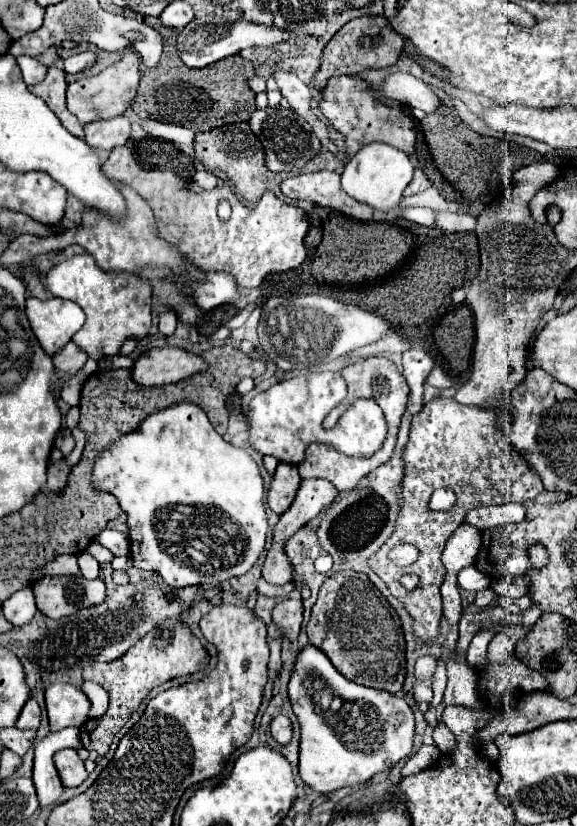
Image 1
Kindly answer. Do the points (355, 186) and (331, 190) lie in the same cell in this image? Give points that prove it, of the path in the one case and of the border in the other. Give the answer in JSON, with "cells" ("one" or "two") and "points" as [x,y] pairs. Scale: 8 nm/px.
{"cells":"two","points":[[341,174],[341,185],[346,194],[362,204],[371,206],[376,213]]}

